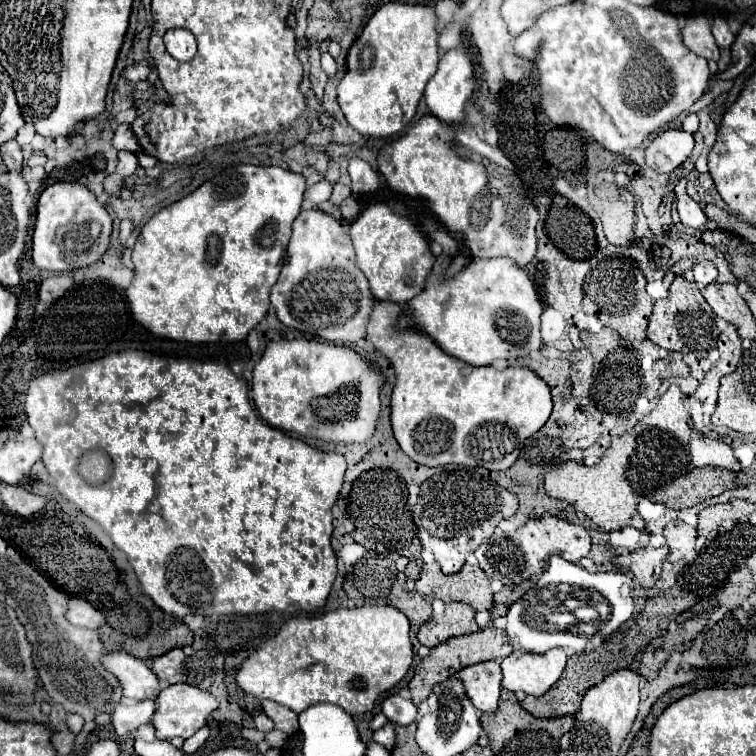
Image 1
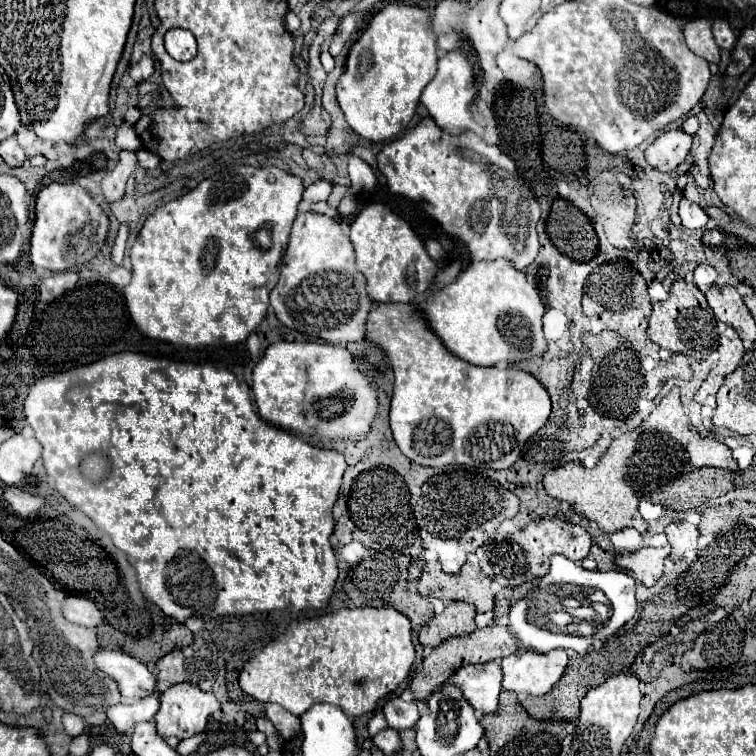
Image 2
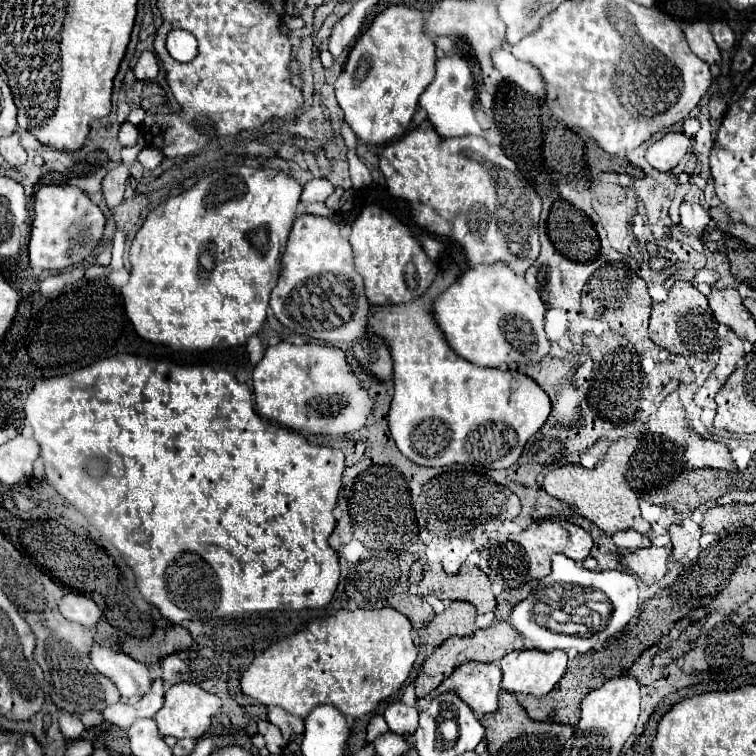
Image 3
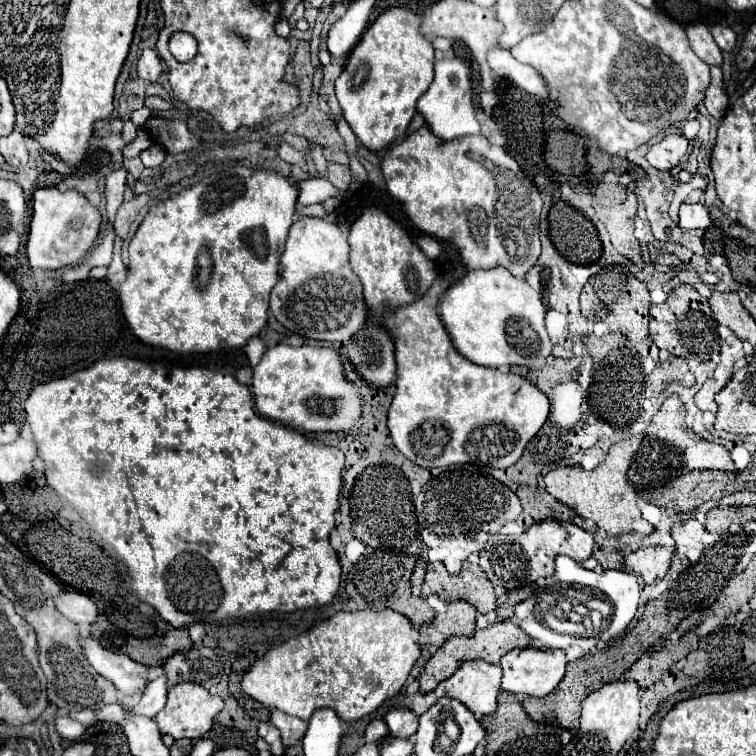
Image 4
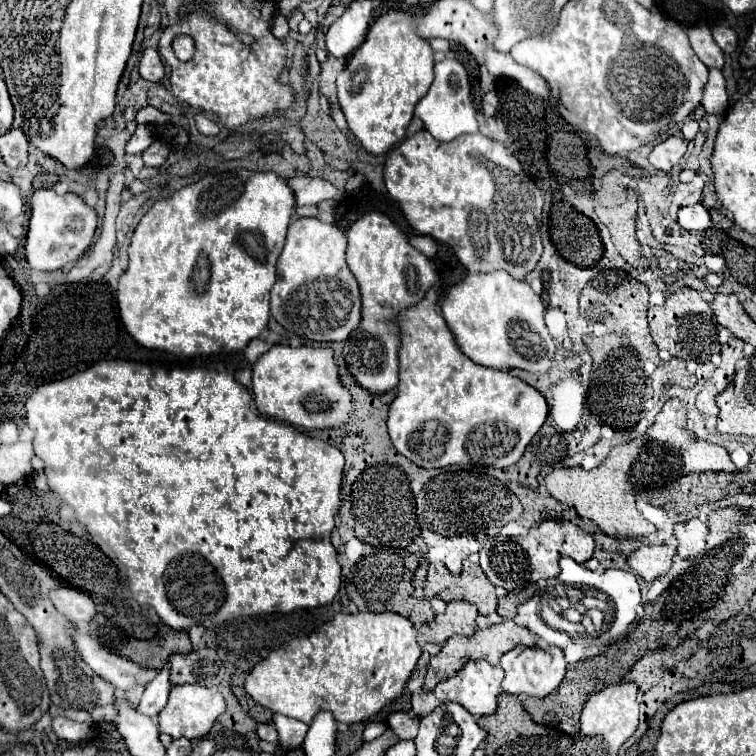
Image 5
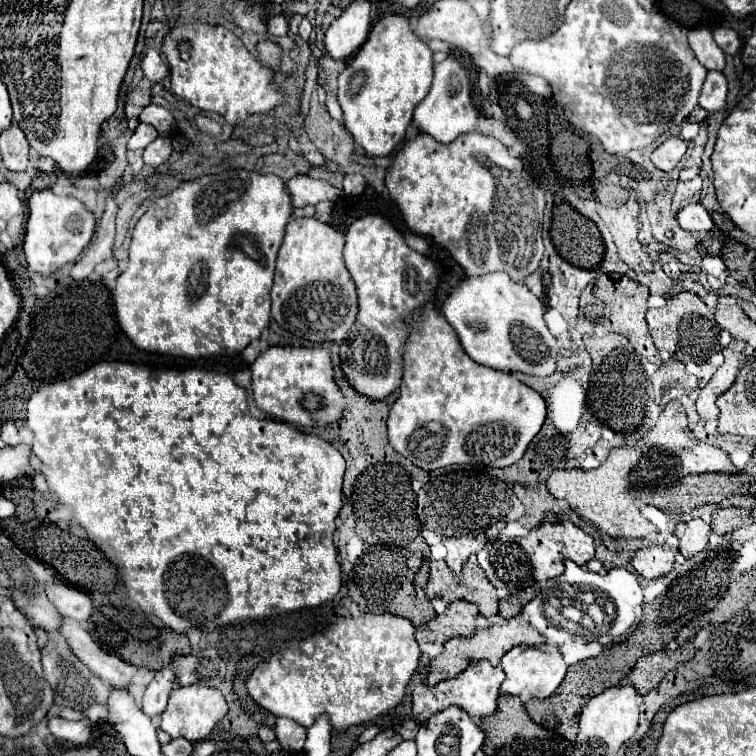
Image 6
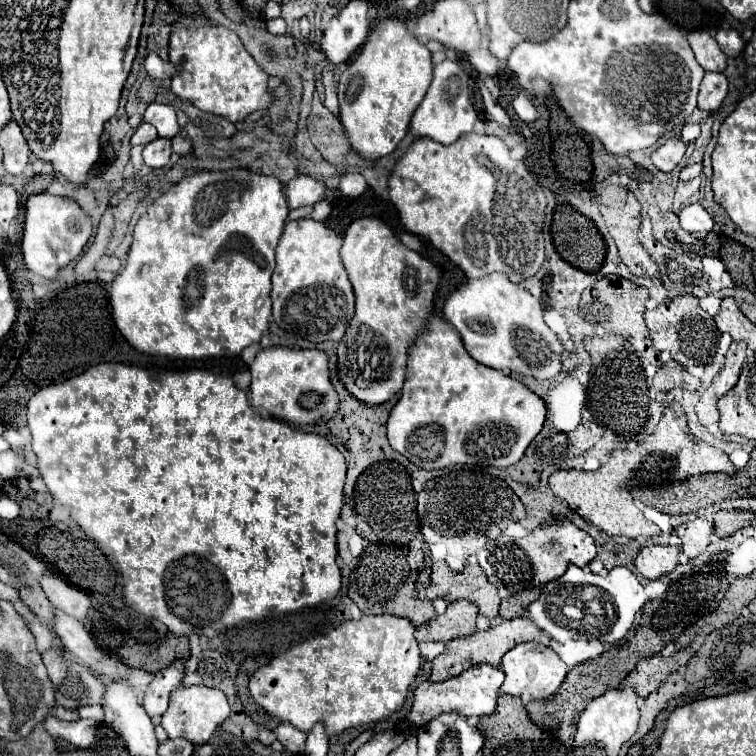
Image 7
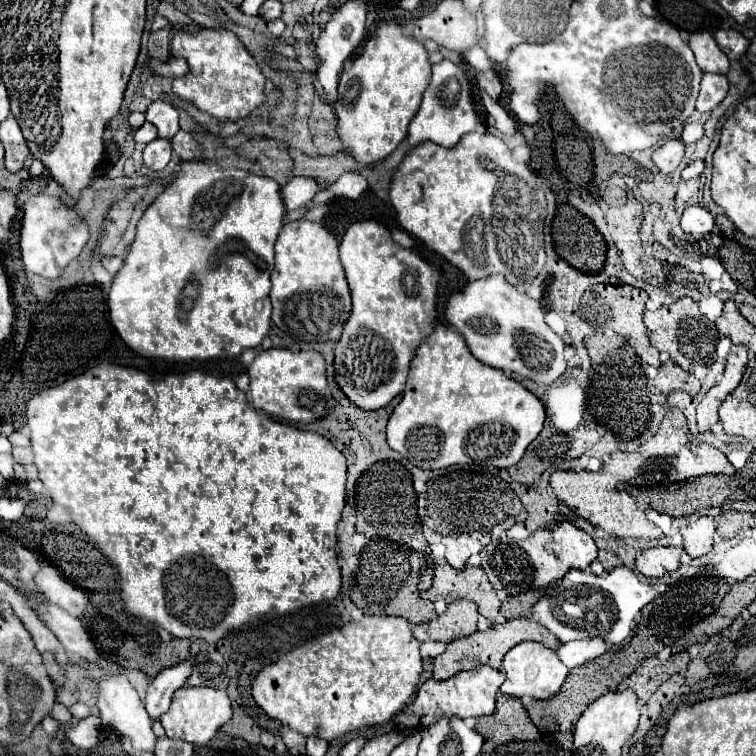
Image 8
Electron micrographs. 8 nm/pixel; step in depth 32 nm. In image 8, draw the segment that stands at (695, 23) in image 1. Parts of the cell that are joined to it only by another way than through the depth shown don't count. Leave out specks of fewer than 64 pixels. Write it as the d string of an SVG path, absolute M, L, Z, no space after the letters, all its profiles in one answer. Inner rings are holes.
M706 30L692 32L690 34L690 48L692 48L702 72L718 72L718 74L728 72L730 60L718 48L718 44L710 32L706 32Z

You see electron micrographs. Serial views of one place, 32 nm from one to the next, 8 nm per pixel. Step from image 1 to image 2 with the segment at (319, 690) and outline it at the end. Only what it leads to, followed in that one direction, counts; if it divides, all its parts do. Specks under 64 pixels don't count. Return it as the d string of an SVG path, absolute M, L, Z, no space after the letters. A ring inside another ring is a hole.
M342 608L334 614L306 618L292 622L290 628L262 648L242 670L240 688L254 696L260 702L274 702L286 708L288 712L302 716L308 708L318 702L336 704L348 718L364 716L374 712L378 702L388 694L396 692L398 686L410 674L410 668L416 658L416 648L412 644L412 626L410 620L396 612L394 608Z

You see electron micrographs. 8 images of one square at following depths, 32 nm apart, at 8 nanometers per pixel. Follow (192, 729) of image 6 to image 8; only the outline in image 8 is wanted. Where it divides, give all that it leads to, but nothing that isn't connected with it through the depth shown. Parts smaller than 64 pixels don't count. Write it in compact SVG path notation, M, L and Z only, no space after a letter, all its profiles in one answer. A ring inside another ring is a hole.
M180 688L174 698L170 710L162 716L162 726L168 738L180 738L194 746L208 744L220 726L232 720L232 704L224 690L216 688Z

